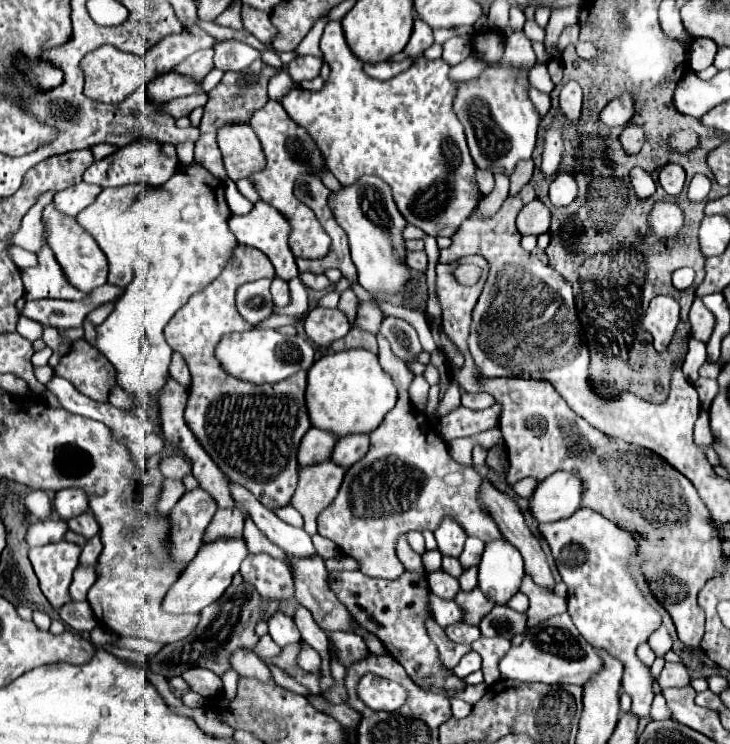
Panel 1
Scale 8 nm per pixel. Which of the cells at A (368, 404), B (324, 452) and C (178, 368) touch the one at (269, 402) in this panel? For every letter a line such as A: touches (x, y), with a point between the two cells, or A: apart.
A: touches (306, 399)
B: touches (299, 446)
C: touches (186, 366)

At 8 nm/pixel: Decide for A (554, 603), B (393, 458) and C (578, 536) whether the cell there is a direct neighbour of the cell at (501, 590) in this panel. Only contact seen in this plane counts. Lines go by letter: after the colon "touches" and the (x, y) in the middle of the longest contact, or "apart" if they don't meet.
A: touches (521, 582)
B: touches (492, 539)
C: apart

